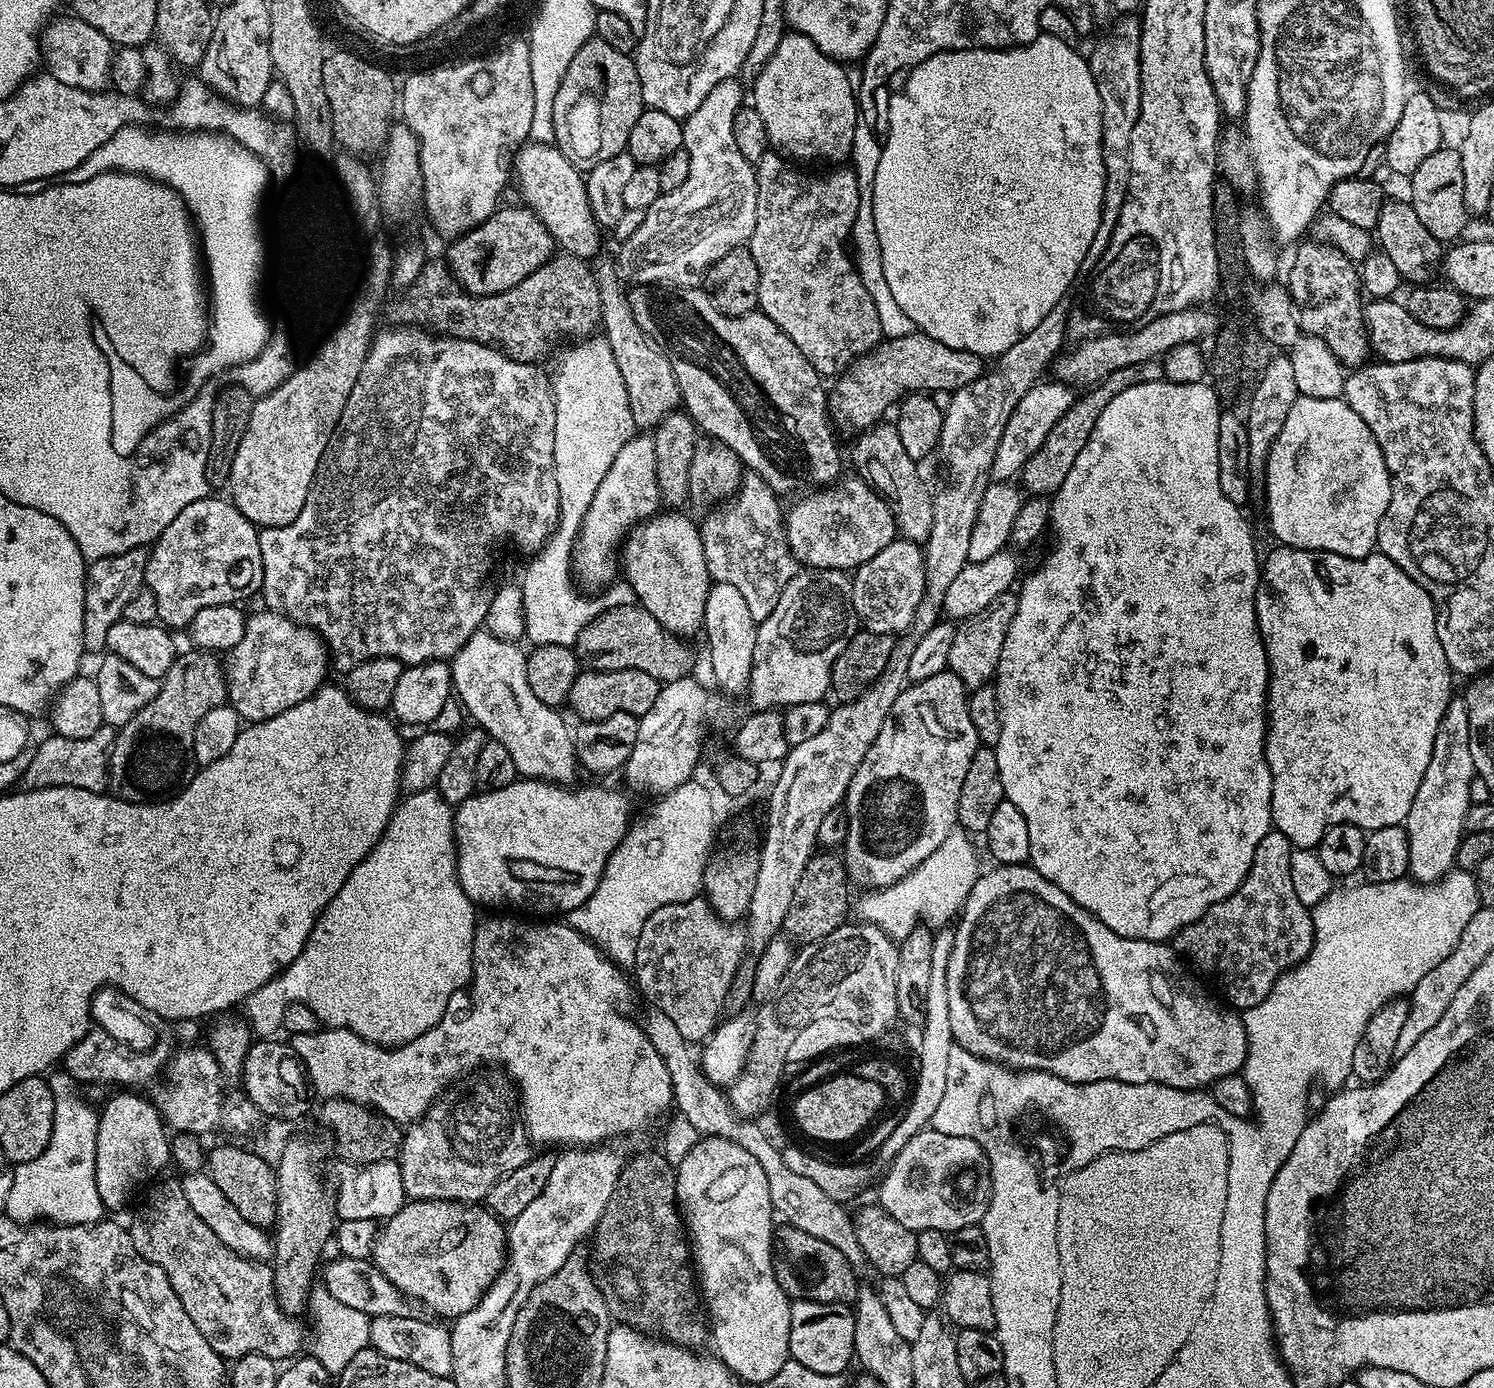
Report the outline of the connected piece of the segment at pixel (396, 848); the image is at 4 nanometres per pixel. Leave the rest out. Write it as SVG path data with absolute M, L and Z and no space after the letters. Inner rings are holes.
M427 788L421 792L409 792L397 803L392 812L392 820L386 826L380 841L370 850L370 854L357 868L352 871L350 878L334 894L334 898L321 912L316 920L314 930L308 935L306 946L290 966L281 971L266 986L254 990L242 1005L243 1019L247 1020L248 1027L260 1038L272 1038L281 1031L283 1022L283 1010L288 1003L302 1002L317 1016L321 1025L330 1028L349 1028L354 1034L358 1034L364 1040L372 1044L380 1044L383 1048L394 1048L398 1044L405 1044L430 1030L442 1018L450 998L455 992L461 991L472 978L472 947L474 946L474 934L478 923L477 905L462 890L460 879L456 873L456 842L454 839L454 808L442 798L442 794L435 788Z

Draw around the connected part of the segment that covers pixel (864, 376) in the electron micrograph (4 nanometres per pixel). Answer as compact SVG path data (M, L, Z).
M913 330L902 338L881 339L873 351L847 365L843 373L835 377L836 385L833 388L831 385L827 393L828 414L841 433L853 428L853 433L859 434L881 423L887 417L884 415L888 407L890 412L909 392L951 394L962 390L962 386L970 386L970 382L977 380L984 371L985 357L966 350L954 350L954 346L942 346L942 342L926 333Z

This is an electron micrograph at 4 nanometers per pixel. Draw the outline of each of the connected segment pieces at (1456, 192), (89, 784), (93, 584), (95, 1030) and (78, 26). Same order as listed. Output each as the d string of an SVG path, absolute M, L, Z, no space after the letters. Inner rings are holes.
M1441 146L1437 152L1430 154L1430 158L1424 159L1418 170L1412 172L1410 183L1410 203L1422 226L1426 226L1426 230L1430 230L1438 241L1455 241L1459 237L1456 235L1470 223L1466 202L1462 202L1462 158L1459 151Z
M101 724L90 738L66 738L48 734L48 737L35 745L22 775L22 784L29 788L53 788L54 786L74 786L78 790L104 792L104 783L110 773L112 748L116 742L117 729L110 724Z
M147 547L126 550L126 554L114 554L110 558L93 560L84 574L84 609L82 610L82 638L89 653L106 649L106 633L110 626L124 615L126 602L134 598L139 588L145 587L144 567L148 561Z
M93 1027L65 1054L62 1070L76 1080L77 1085L84 1084L120 1084L116 1086L136 1086L132 1084L151 1085L163 1073L170 1059L170 1047L164 1038L157 1039L149 1052L136 1052L127 1048L122 1042L115 1041L110 1034L100 1027Z
M60 14L45 24L39 41L43 67L48 67L45 69L51 76L58 78L58 82L66 82L66 86L87 92L103 92L109 87L114 45L102 31L73 14Z

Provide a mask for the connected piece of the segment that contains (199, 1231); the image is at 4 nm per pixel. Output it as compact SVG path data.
M163 1180L156 1182L161 1184L153 1183L147 1189L148 1197L132 1216L130 1231L134 1250L138 1250L142 1258L157 1264L166 1278L170 1278L170 1286L174 1286L174 1294L178 1294L182 1306L186 1306L186 1314L190 1314L190 1319L194 1321L194 1326L198 1326L202 1338L206 1338L206 1342L210 1342L210 1346L225 1361L235 1362L244 1355L252 1354L266 1355L277 1362L295 1357L303 1344L305 1347L306 1328L296 1321L299 1319L293 1318L281 1308L274 1290L272 1268L267 1263L248 1260L230 1250L230 1246L226 1246L226 1242L222 1242L222 1238L218 1238L218 1234L214 1234L214 1230L210 1230L210 1226L206 1226L206 1222L202 1222L198 1214L194 1214L180 1180Z

